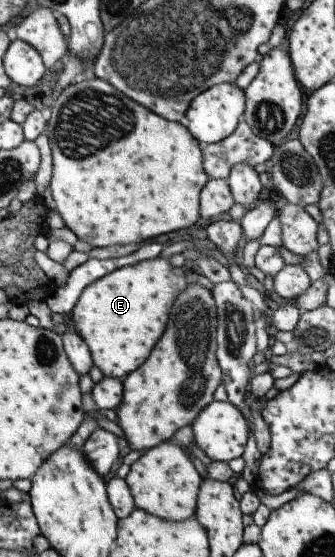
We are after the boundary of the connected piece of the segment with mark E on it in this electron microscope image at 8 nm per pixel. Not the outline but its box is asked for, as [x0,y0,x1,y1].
[70,255,186,380]

